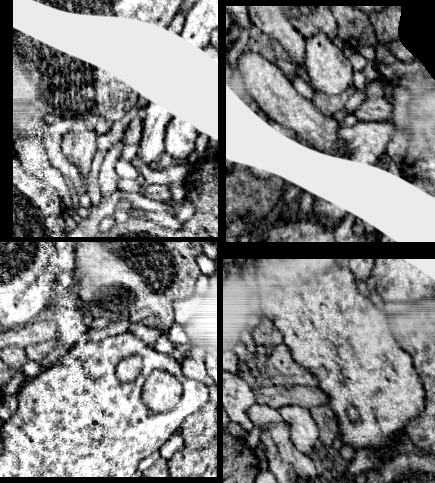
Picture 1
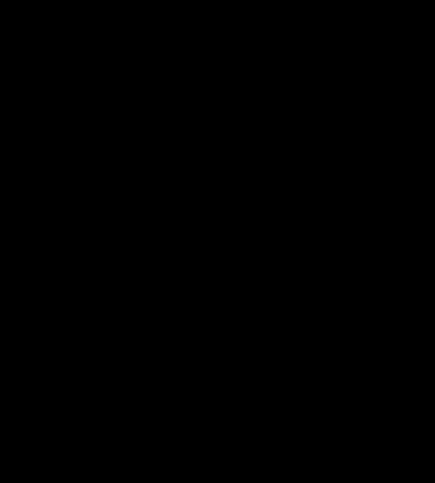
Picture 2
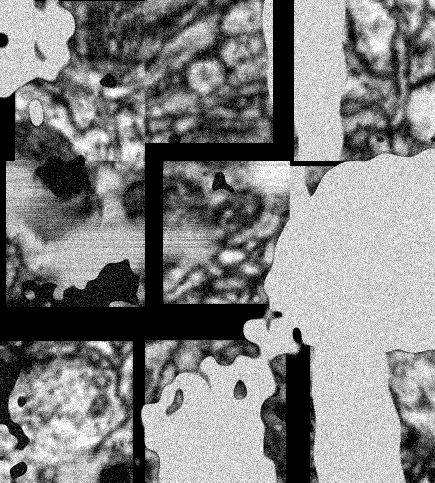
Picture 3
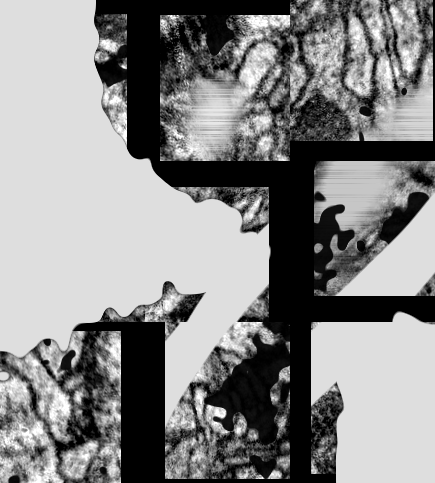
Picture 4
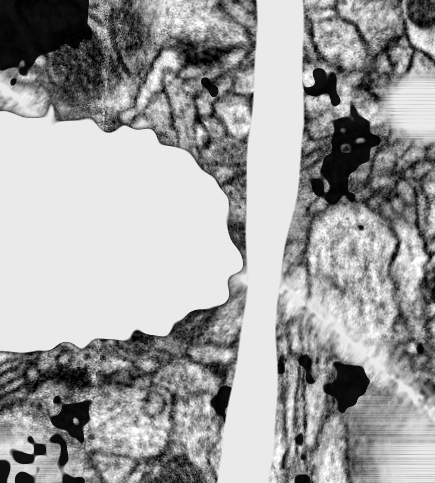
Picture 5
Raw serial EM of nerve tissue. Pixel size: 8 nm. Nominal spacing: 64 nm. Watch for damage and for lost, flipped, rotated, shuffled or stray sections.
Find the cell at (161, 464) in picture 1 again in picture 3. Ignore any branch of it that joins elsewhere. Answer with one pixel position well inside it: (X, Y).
(67, 475)

